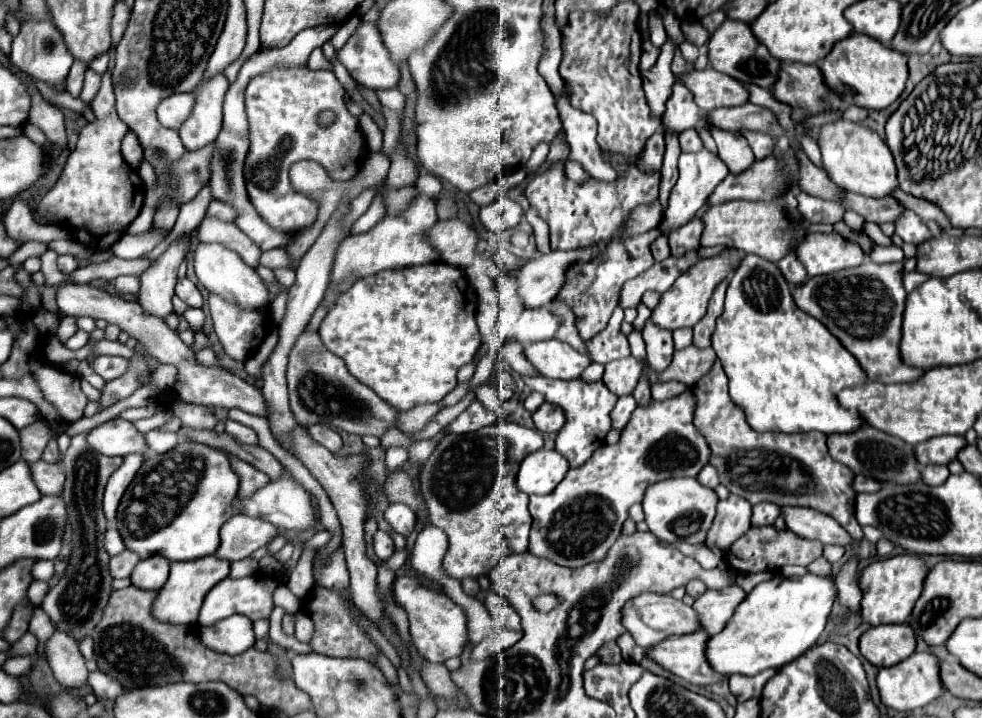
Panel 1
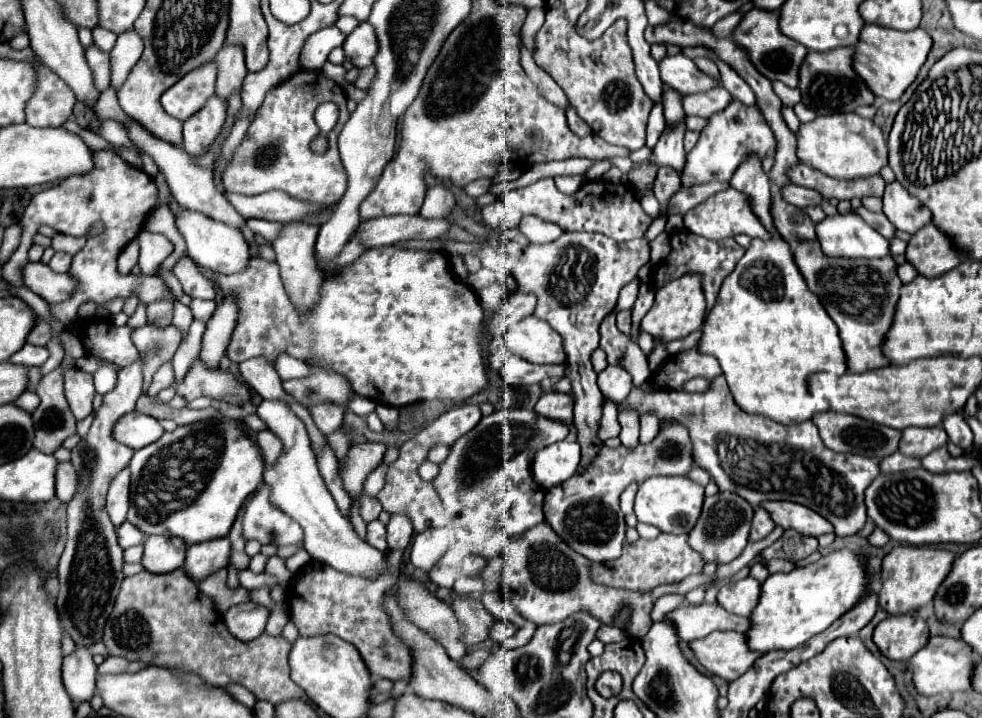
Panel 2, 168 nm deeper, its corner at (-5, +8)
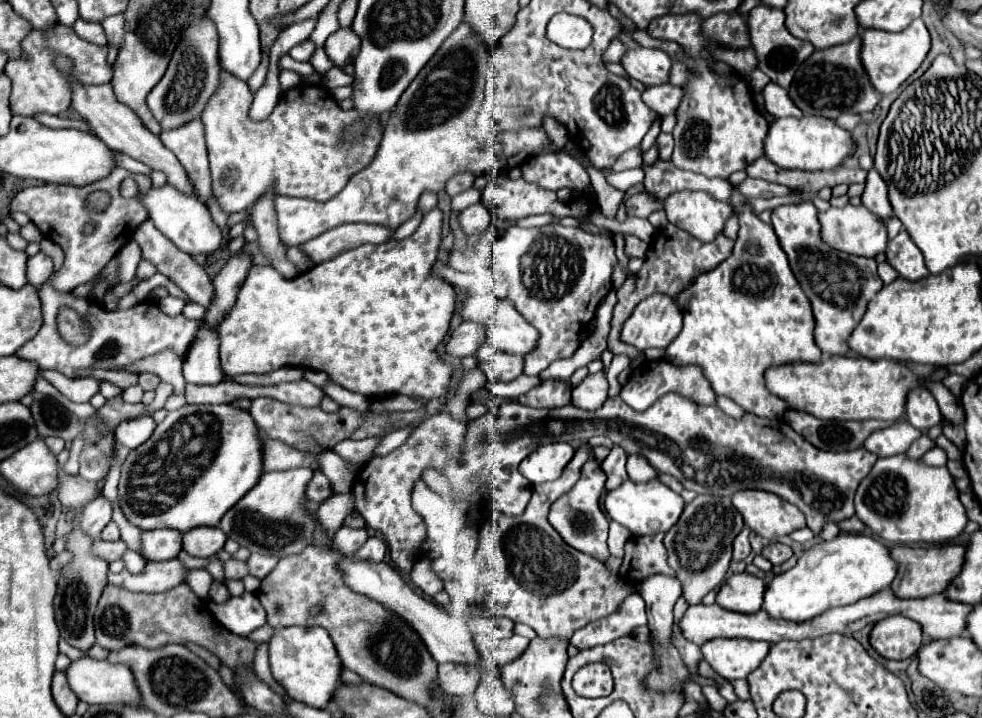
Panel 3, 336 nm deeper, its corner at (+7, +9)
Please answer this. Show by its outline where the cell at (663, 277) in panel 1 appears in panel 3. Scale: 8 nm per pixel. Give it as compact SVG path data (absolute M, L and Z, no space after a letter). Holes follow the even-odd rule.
M671 223L665 229L657 231L651 245L649 245L649 251L647 251L647 257L645 257L645 263L643 263L641 271L635 273L635 275L629 275L627 281L623 283L623 287L617 289L617 305L615 305L615 311L613 311L611 333L609 333L609 339L607 339L609 349L613 351L613 355L623 353L629 359L639 355L639 351L633 345L625 345L621 341L619 333L621 333L623 323L629 319L635 305L639 301L643 301L643 297L649 297L655 291L667 293L671 297L683 293L693 283L693 279L697 275L715 269L721 261L725 261L731 255L731 251L733 251L733 241L727 239L723 233L719 233L719 237L715 237L715 241L711 241L711 243L701 243L699 239L691 237L687 231L683 231L683 229L679 229Z

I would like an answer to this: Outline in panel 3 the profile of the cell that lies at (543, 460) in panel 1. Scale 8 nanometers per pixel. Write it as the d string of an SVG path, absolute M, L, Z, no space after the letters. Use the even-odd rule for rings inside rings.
M569 443L541 445L521 461L519 473L523 473L523 477L527 477L533 485L553 481L563 471L563 465L571 461L573 453L575 449Z

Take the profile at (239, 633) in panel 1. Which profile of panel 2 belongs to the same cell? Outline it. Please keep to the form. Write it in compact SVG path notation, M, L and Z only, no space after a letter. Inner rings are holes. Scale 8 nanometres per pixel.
M243 602L243 606L233 606L231 610L227 610L227 614L223 614L229 632L243 642L261 636L267 618L269 618L269 610L255 602Z

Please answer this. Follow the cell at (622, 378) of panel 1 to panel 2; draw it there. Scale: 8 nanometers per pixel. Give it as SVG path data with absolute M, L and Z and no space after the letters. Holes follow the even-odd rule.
M607 366L601 372L599 378L599 390L603 392L605 398L611 398L611 402L621 404L623 398L631 392L631 376L621 368L621 366Z

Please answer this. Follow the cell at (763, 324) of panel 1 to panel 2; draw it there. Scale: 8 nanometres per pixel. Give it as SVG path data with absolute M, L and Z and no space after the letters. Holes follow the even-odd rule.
M751 156L747 162L743 162L733 174L731 186L749 198L751 210L755 210L755 216L763 222L763 226L767 226L773 238L753 240L735 270L723 280L721 290L717 294L717 302L703 322L697 350L719 360L729 390L735 402L745 412L769 416L779 424L799 424L811 420L811 416L817 412L829 410L825 400L815 400L809 394L807 378L819 370L833 374L843 374L847 370L841 338L837 334L835 322L825 314L825 308L821 306L819 298L811 290L807 290L799 268L795 268L791 246L783 238L779 238L779 234L775 234L771 218L771 186L767 174L761 170L761 160Z

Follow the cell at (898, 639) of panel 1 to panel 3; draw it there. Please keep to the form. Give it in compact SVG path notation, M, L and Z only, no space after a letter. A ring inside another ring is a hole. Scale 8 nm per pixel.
M893 615L873 627L869 641L885 659L909 659L921 647L921 625L907 617Z

